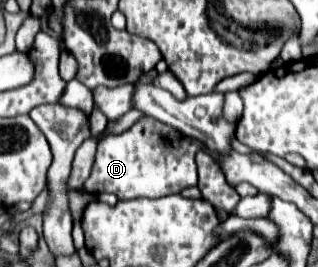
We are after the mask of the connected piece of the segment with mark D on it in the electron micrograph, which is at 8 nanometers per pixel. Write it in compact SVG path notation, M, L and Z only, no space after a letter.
M141 117L121 135L109 135L99 141L91 175L83 187L93 195L103 191L115 193L119 199L159 199L181 193L195 185L195 153L205 149L205 143L197 139L189 139L187 135L183 137L173 127L153 117Z

